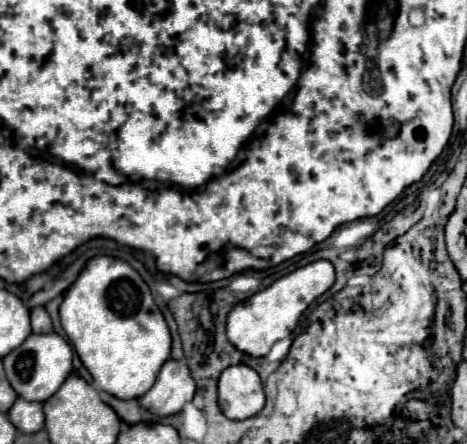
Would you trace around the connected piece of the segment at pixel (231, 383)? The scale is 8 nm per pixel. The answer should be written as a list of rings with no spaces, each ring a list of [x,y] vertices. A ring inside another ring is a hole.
[[[246,364],[228,366],[218,380],[218,404],[230,420],[246,420],[264,408],[262,380]]]

